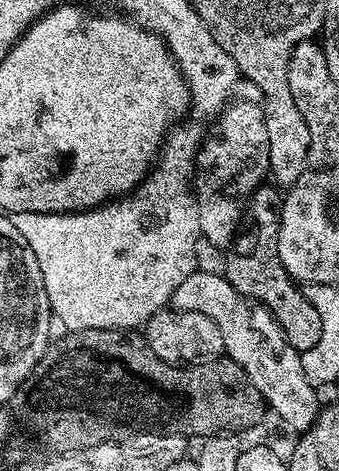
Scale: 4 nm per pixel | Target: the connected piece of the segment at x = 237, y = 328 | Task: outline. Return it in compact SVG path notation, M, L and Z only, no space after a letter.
M198 268L179 288L175 288L173 301L174 310L190 310L203 312L210 320L219 324L219 332L223 336L225 354L232 362L239 364L243 372L259 388L261 397L265 399L266 407L274 410L291 429L304 432L321 413L322 403L317 403L318 391L309 383L303 372L301 355L291 348L287 336L279 328L279 324L271 316L271 312L260 302L245 298L225 279L224 273L212 274L209 270Z

